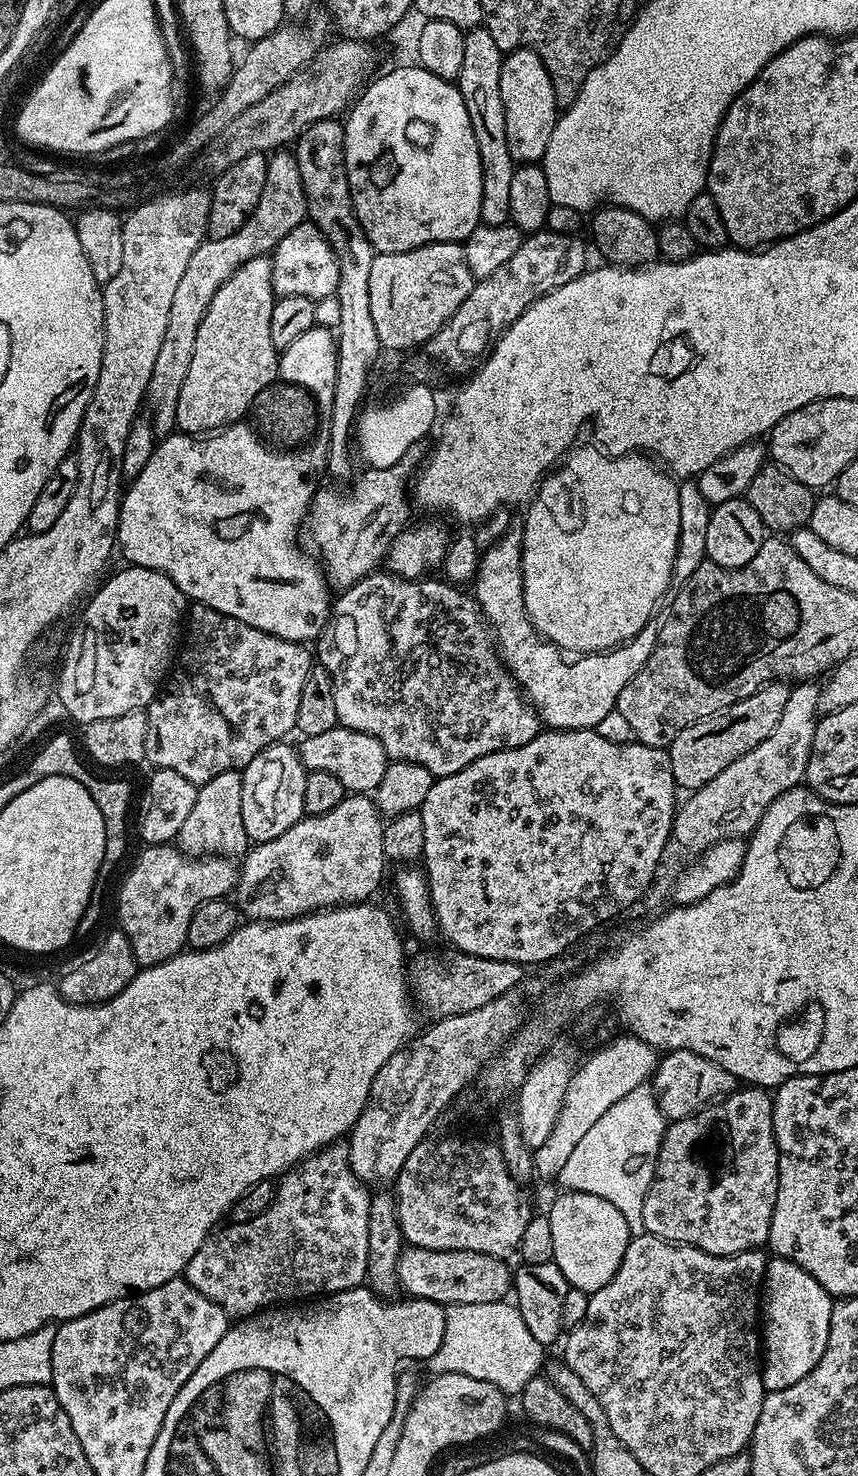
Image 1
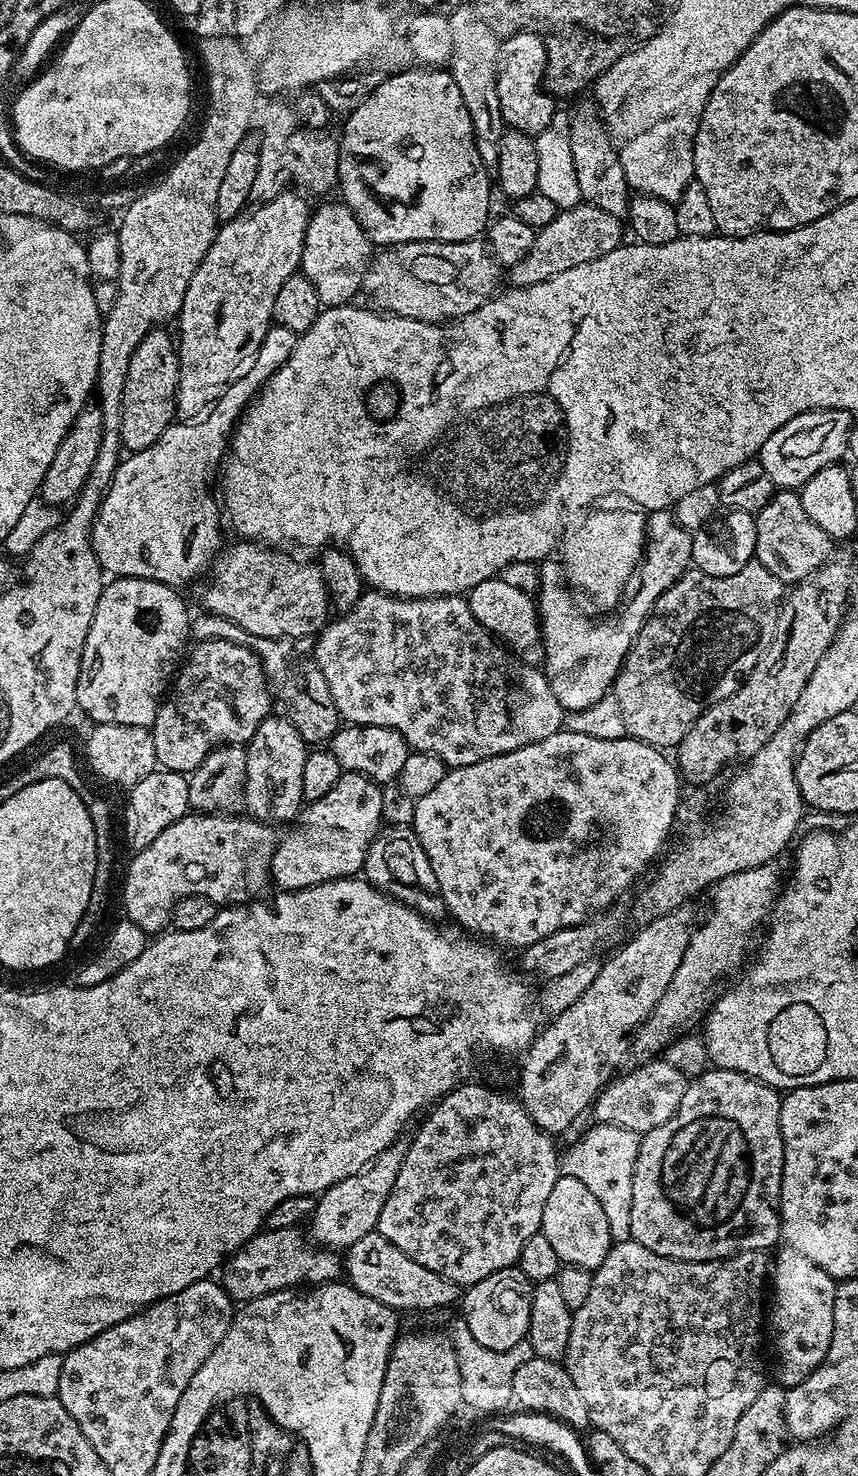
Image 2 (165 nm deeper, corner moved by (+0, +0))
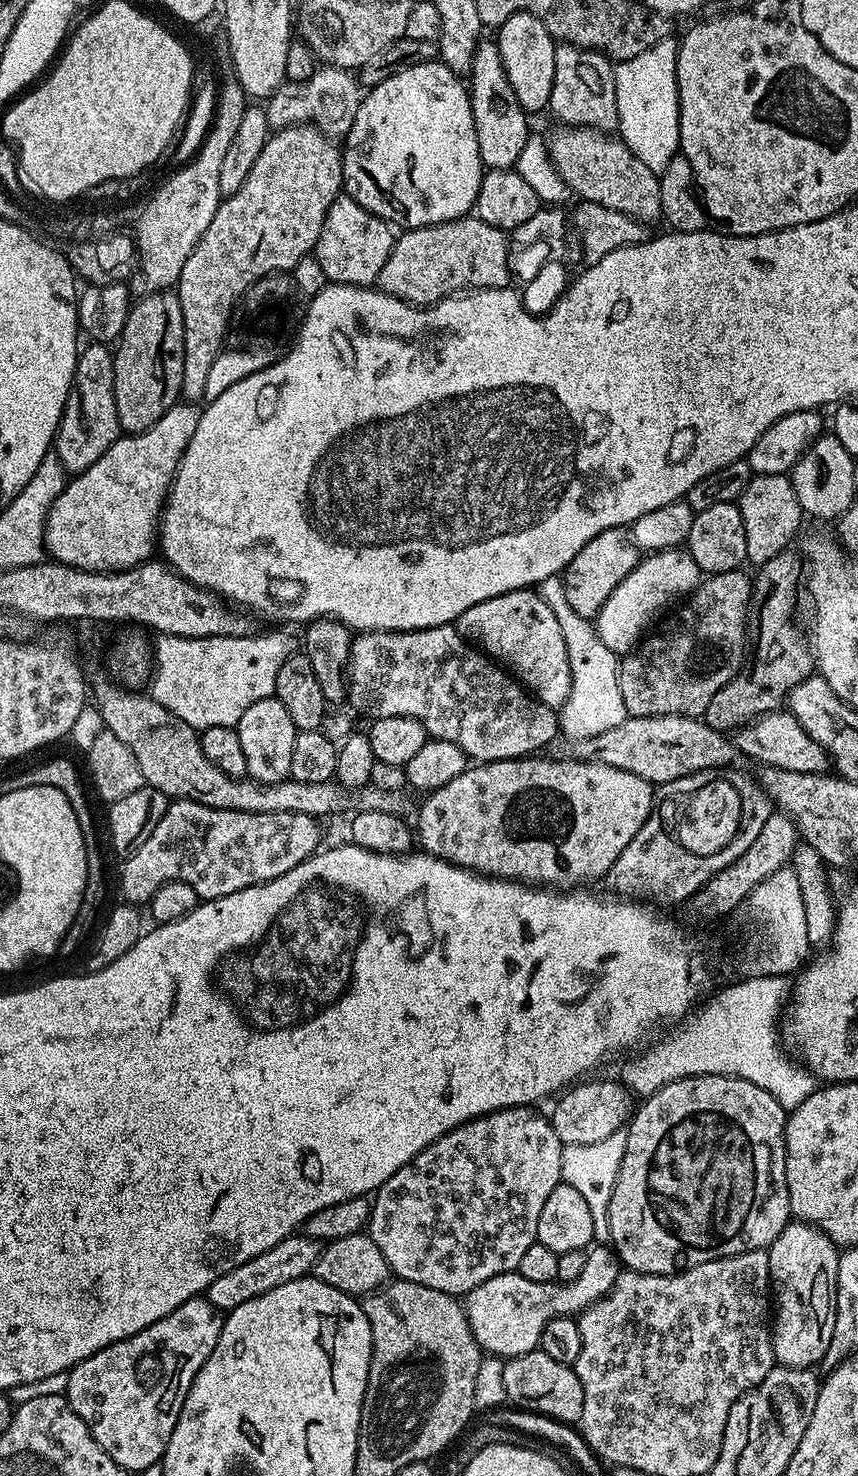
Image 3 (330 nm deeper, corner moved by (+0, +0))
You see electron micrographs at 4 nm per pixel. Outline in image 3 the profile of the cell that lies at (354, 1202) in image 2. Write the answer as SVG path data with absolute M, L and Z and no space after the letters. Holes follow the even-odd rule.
M303 1234L287 1236L266 1254L258 1254L258 1258L250 1258L250 1262L242 1262L242 1266L234 1266L233 1270L228 1270L220 1278L216 1278L207 1290L206 1298L220 1311L232 1311L242 1306L242 1302L250 1302L250 1298L258 1298L258 1294L274 1290L274 1286L282 1286L285 1282L294 1282L309 1275L321 1251L321 1245L308 1236Z

